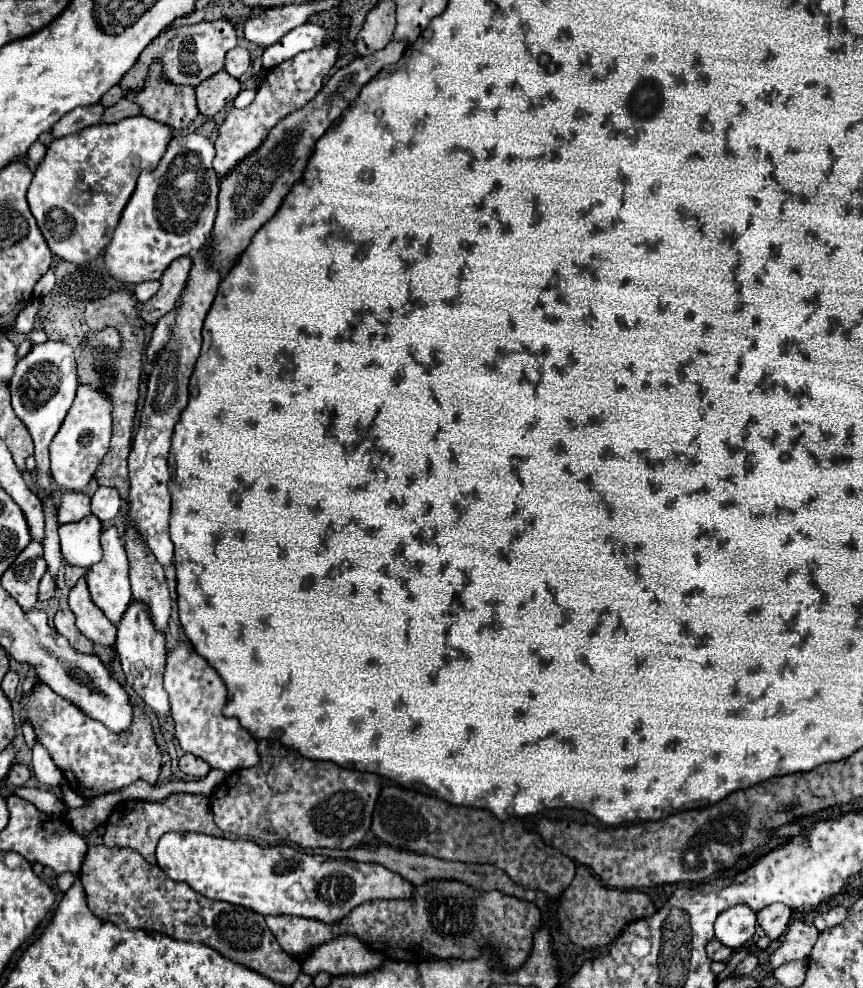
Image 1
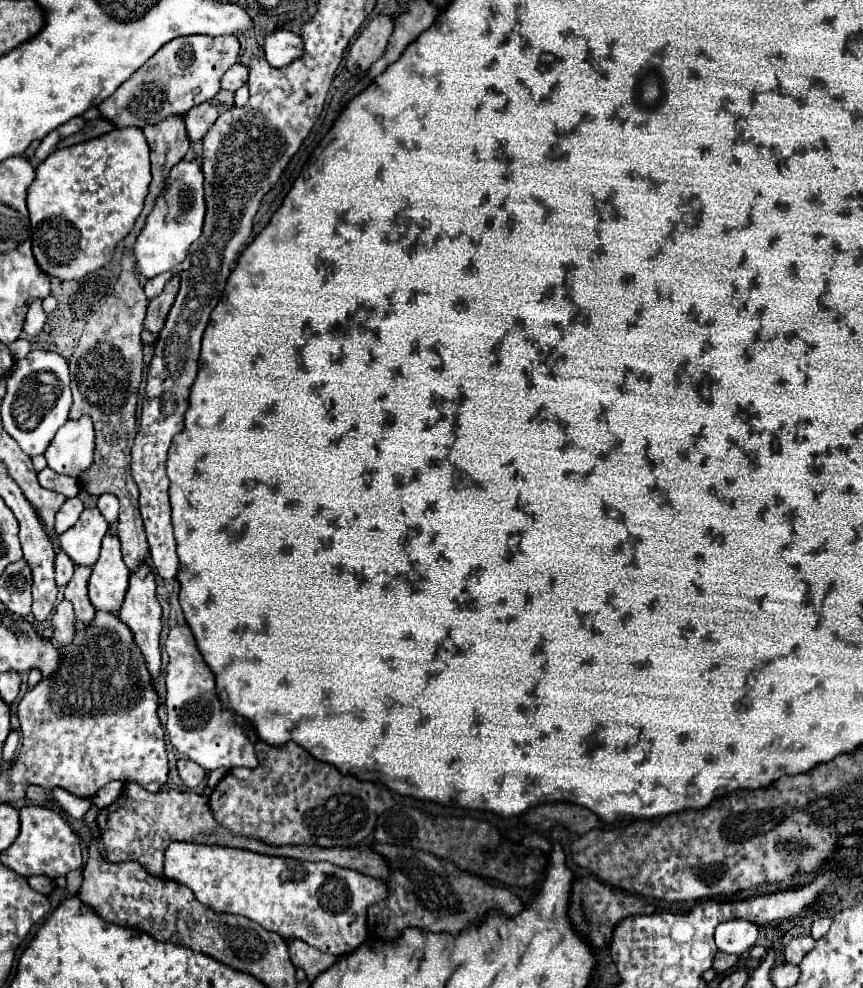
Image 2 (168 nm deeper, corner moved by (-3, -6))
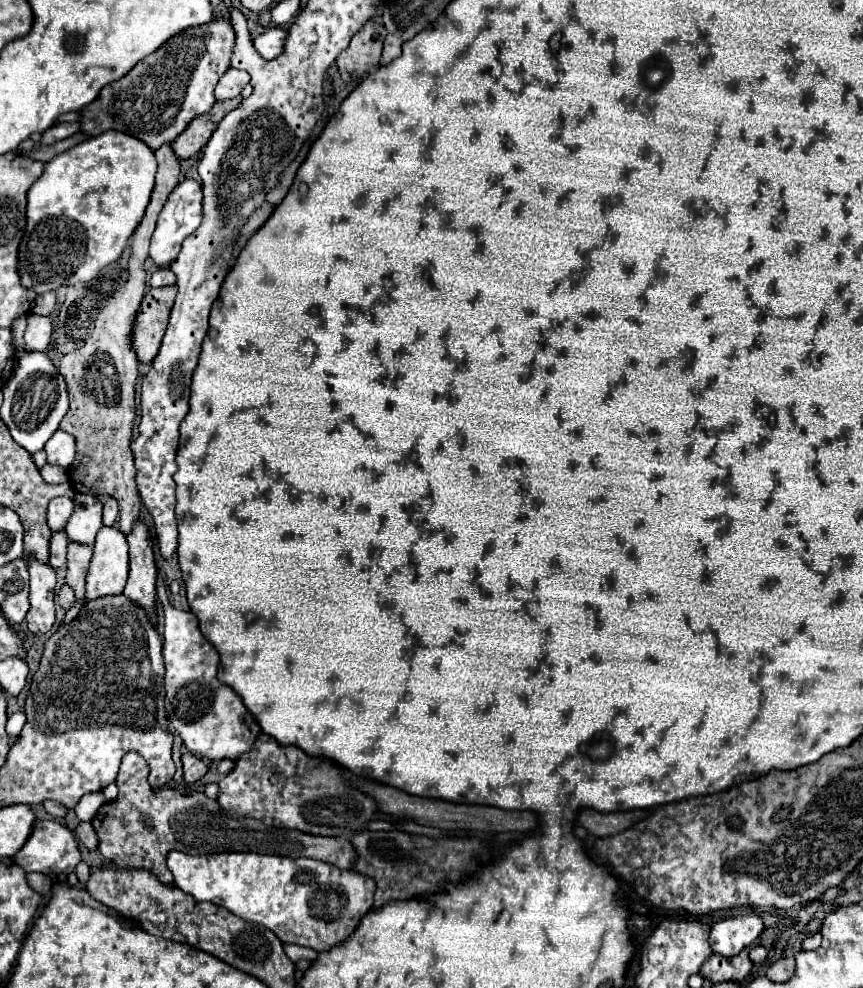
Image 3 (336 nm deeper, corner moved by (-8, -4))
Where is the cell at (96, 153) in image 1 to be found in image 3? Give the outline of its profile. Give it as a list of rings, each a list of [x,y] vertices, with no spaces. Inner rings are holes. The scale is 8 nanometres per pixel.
[[[104,131],[102,135],[90,137],[56,155],[28,191],[26,233],[18,247],[18,273],[22,287],[42,295],[46,291],[56,291],[62,285],[86,283],[94,279],[100,269],[114,263],[144,217],[154,187],[154,173],[156,157],[152,149],[118,131]]]

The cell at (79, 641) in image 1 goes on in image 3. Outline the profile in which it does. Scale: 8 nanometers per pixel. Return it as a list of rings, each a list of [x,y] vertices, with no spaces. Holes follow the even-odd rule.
[[[62,585],[60,591],[58,591],[58,603],[60,603],[62,607],[70,607],[74,601],[76,601],[76,597],[74,597],[72,587],[70,587],[70,585]]]

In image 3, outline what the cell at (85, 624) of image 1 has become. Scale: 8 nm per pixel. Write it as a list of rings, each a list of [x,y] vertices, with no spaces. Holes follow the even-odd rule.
[[[68,543],[68,563],[66,563],[66,583],[74,589],[76,599],[84,597],[84,579],[88,573],[88,563],[92,557],[92,547],[82,543]]]

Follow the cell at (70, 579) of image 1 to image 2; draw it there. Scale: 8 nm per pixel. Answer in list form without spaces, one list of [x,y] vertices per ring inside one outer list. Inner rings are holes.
[[[57,551],[57,557],[55,557],[55,581],[57,581],[57,585],[67,585],[73,577],[73,571],[75,571],[75,565],[67,557],[67,553]]]

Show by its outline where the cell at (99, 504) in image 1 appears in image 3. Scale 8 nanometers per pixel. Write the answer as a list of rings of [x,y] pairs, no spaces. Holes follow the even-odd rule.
[[[110,497],[104,505],[104,525],[114,525],[116,517],[118,517],[118,503],[116,503],[116,499]]]

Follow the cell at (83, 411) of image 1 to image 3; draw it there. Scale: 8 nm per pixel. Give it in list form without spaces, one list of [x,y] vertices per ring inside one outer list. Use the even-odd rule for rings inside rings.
[[[56,431],[48,443],[44,445],[44,451],[46,451],[46,461],[50,465],[60,465],[60,467],[68,467],[74,459],[74,441],[72,441],[72,435],[64,433],[64,431]]]

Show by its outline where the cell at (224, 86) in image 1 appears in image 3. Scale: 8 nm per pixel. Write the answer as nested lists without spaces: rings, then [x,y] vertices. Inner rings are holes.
[[[242,97],[228,99],[228,103],[216,103],[208,113],[198,115],[190,125],[184,135],[180,135],[170,147],[178,159],[192,159],[194,155],[200,153],[200,149],[208,143],[212,133],[216,131],[218,123],[224,119],[226,113],[236,109],[242,103]]]

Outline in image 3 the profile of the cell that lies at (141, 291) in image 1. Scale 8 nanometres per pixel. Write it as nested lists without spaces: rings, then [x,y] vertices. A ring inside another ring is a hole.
[[[162,267],[150,277],[150,287],[164,287],[164,285],[174,285],[174,283],[176,283],[176,275],[172,273],[170,267]]]

